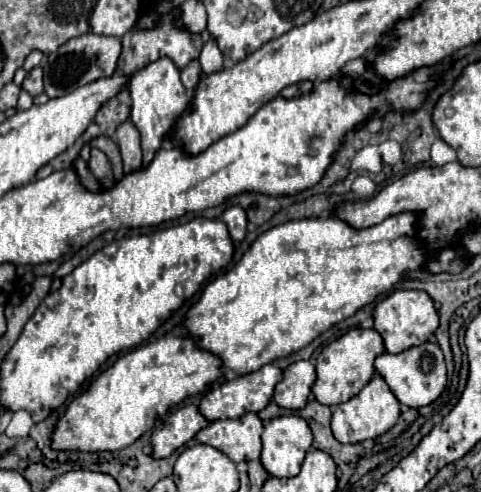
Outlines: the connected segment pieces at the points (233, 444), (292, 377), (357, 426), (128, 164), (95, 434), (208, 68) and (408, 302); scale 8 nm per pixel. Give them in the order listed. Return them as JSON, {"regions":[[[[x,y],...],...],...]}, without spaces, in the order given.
{"regions":[[[[246,413],[238,419],[212,421],[208,427],[196,433],[196,439],[200,443],[220,449],[234,463],[240,463],[260,457],[262,451],[260,435],[262,435],[262,421],[258,419],[256,413]]],[[[296,361],[286,371],[282,381],[276,385],[274,401],[290,411],[298,411],[308,403],[308,395],[316,381],[316,371],[310,361]]],[[[376,373],[372,381],[350,401],[336,405],[332,409],[332,433],[340,443],[362,443],[366,439],[376,439],[396,425],[400,417],[400,403],[390,391],[388,383]]],[[[124,121],[114,133],[114,141],[120,147],[126,173],[136,171],[140,167],[140,163],[138,163],[138,131],[136,131],[136,127],[130,121]]],[[[160,337],[154,343],[140,345],[130,353],[122,355],[112,367],[100,373],[90,389],[78,395],[66,413],[60,417],[52,433],[52,449],[74,449],[74,451],[120,451],[132,445],[146,431],[154,429],[158,421],[168,413],[172,405],[178,405],[182,399],[206,391],[222,375],[222,361],[206,349],[200,349],[192,337]]],[[[210,39],[210,41],[204,45],[204,49],[202,49],[200,57],[198,57],[198,63],[200,63],[200,67],[202,67],[202,75],[216,73],[216,71],[220,71],[220,69],[224,67],[222,53],[220,53],[220,49],[218,49],[218,45],[216,45],[214,39]]],[[[392,291],[384,301],[380,301],[374,309],[374,329],[382,335],[388,353],[400,353],[408,347],[416,347],[426,343],[438,329],[438,311],[434,307],[432,297],[426,291]]]]}

